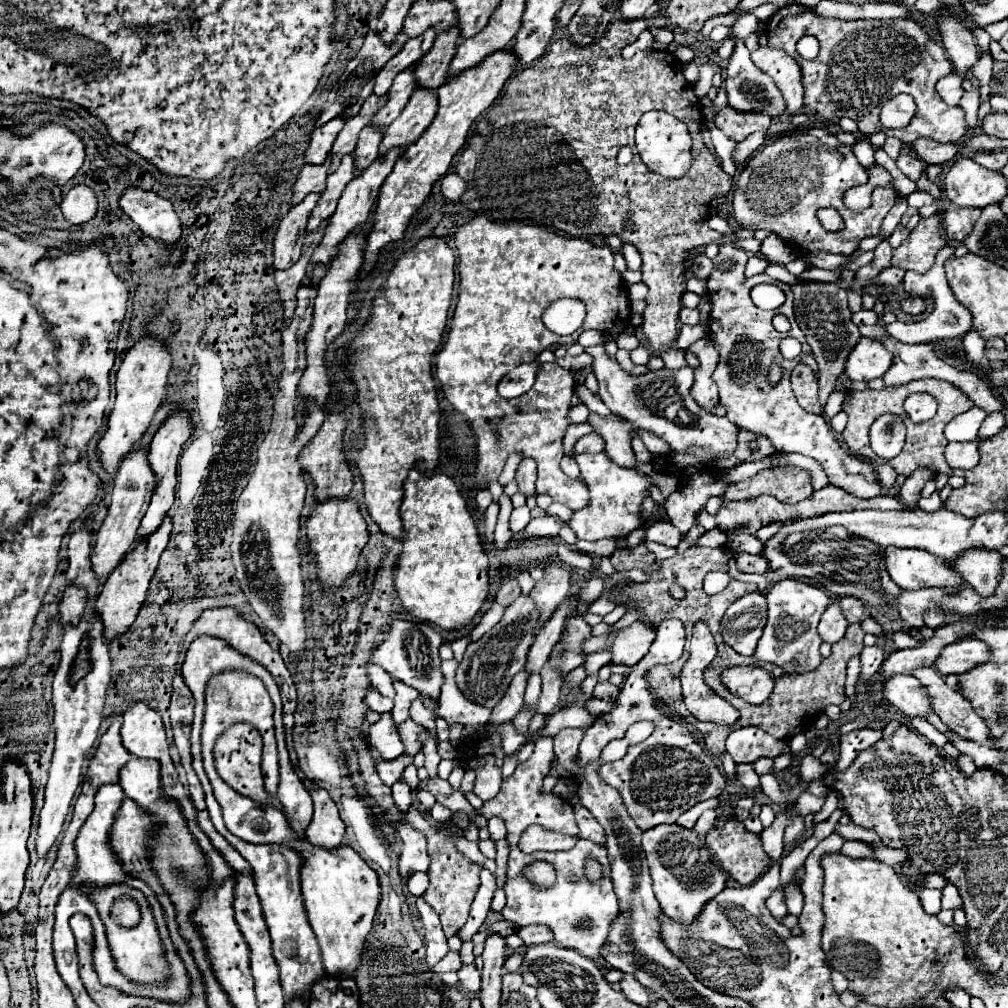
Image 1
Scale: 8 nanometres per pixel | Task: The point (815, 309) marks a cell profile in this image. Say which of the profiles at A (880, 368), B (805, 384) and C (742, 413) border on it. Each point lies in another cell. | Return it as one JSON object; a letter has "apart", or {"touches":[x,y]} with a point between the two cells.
{"A":{"touches":[848,356]},"B":{"touches":[818,392]},"C":{"touches":[796,320]}}

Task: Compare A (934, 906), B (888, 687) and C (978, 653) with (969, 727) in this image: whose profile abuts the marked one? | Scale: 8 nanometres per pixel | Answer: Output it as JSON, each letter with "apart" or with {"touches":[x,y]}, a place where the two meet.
{"A":"apart","B":{"touches":[925,689]},"C":{"touches":[938,671]}}

